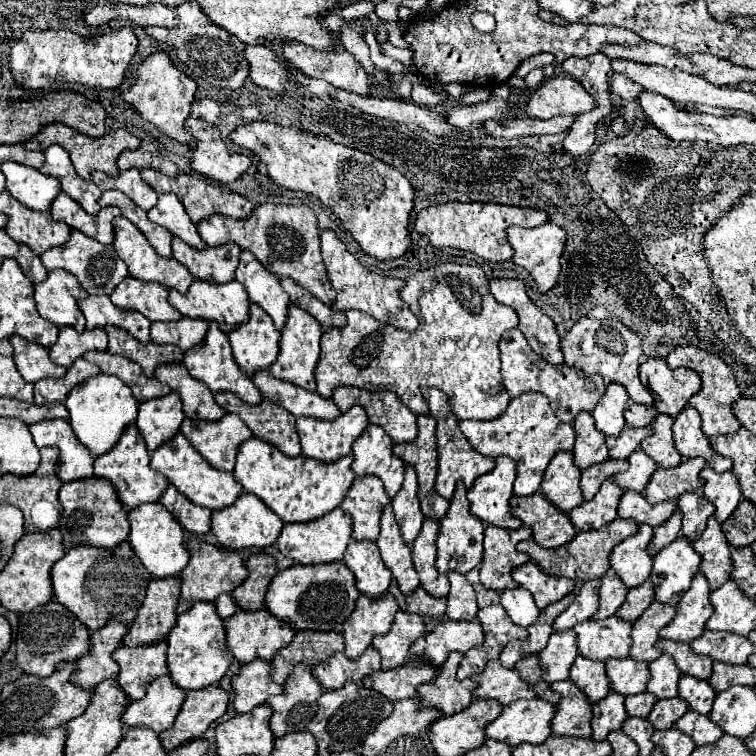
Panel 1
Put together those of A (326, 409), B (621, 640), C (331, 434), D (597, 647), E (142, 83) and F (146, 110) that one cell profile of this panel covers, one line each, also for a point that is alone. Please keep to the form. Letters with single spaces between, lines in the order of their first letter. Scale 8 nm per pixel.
A
B D
C
E F

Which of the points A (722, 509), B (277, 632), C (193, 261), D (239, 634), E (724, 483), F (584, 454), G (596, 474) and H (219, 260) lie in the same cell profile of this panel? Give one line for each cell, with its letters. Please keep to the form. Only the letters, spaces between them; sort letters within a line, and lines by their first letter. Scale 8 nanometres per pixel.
A E
B D
C H
F
G

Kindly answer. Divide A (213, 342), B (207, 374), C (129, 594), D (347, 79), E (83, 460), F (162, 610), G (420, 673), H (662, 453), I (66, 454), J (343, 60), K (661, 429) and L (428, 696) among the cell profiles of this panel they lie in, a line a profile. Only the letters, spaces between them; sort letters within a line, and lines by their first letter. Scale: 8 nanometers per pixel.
A B
C
D J
E I
F
G
H K
L

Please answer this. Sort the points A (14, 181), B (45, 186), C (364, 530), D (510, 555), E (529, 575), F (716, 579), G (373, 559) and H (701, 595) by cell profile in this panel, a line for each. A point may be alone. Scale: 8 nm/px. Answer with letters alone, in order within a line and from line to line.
A B
C
D
E
F
G
H

